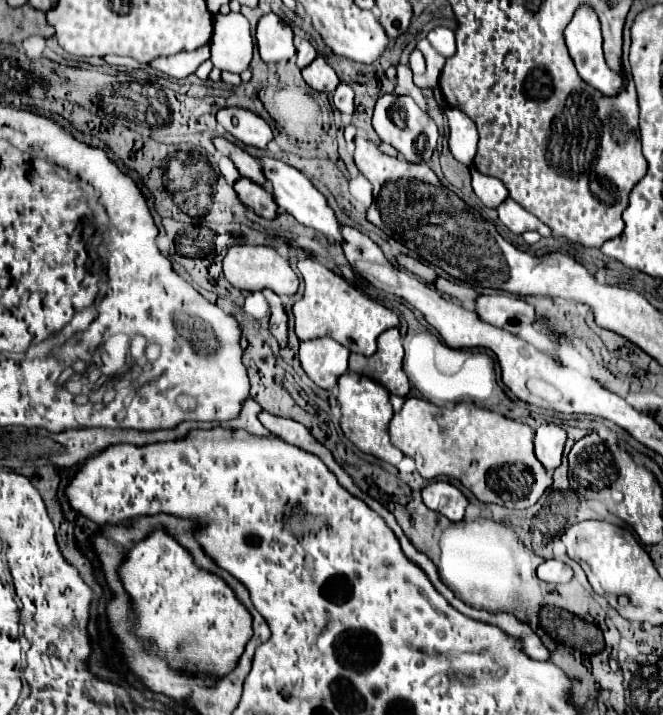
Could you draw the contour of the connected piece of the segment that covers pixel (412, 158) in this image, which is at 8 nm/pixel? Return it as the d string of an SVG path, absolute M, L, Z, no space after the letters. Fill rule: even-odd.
M388 93L378 99L372 125L378 137L390 143L394 149L398 149L398 153L410 163L428 163L436 149L436 141L440 135L436 123L430 119L428 113L424 113L410 97L402 97L396 93Z

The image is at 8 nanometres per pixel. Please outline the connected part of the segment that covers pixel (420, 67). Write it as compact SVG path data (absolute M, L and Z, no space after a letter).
M414 49L414 51L410 53L410 57L408 57L408 65L410 65L410 69L412 69L414 75L422 75L422 73L426 71L424 55L422 55L418 49Z

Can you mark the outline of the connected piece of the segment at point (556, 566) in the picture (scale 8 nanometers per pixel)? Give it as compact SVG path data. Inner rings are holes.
M544 561L538 567L538 579L546 583L568 583L572 579L572 569L562 561Z

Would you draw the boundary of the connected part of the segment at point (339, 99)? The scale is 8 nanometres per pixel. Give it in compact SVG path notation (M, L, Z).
M340 83L336 87L336 91L334 91L334 105L344 115L352 115L352 111L354 111L354 91L346 83Z

